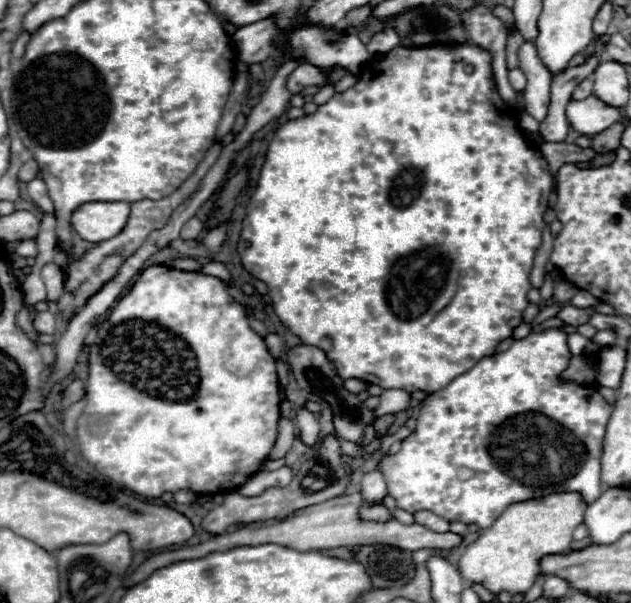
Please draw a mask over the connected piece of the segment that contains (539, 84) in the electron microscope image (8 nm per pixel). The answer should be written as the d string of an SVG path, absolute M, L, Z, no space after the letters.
M525 40L519 46L519 68L527 76L527 88L523 92L525 100L525 112L531 114L537 122L541 122L547 116L547 102L549 102L549 86L551 86L551 72L543 66L543 62L537 56L535 44Z

